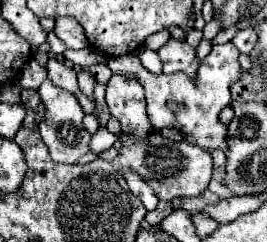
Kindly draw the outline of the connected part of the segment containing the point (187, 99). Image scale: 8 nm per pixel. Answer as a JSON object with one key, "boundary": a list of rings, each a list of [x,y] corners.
{"boundary":[[[232,43],[214,45],[208,57],[200,63],[198,79],[192,81],[184,73],[176,75],[152,75],[142,65],[136,53],[128,53],[122,57],[112,57],[108,61],[112,71],[120,73],[134,73],[140,85],[146,91],[146,111],[156,125],[156,129],[164,127],[178,127],[188,139],[188,143],[198,145],[202,149],[222,149],[226,151],[226,127],[218,121],[218,113],[230,105],[230,85],[240,79],[240,65],[238,65],[238,49]]]}

